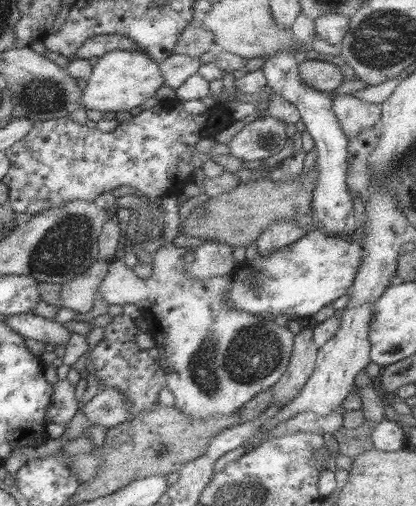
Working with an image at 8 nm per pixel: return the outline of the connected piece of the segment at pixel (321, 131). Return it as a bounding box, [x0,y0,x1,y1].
[262,52,361,238]

